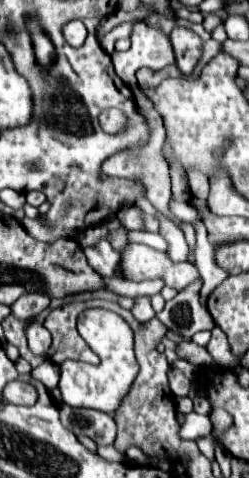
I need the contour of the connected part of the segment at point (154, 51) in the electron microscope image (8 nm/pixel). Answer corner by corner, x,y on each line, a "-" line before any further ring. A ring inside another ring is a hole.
139,23
139,29
131,35
131,49
125,53
111,55
117,75
129,85
135,87
135,71
141,67
163,69
165,65
175,63
173,47
169,37
153,25

